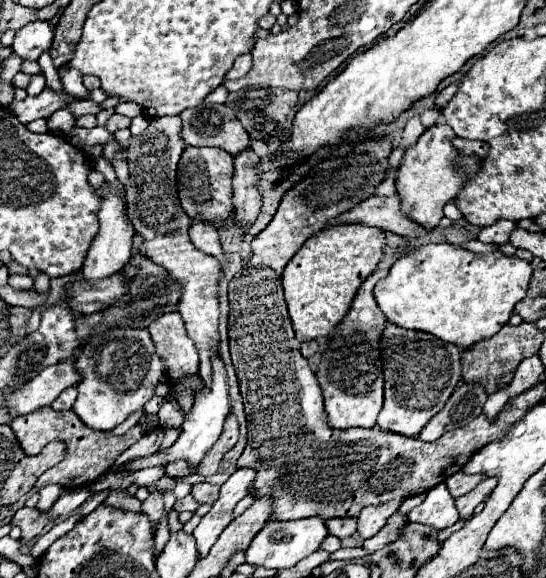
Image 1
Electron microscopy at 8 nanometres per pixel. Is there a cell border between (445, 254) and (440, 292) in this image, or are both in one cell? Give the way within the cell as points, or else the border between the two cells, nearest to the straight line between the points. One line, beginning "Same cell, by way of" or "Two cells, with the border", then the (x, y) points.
Same cell, by way of (443, 273)

